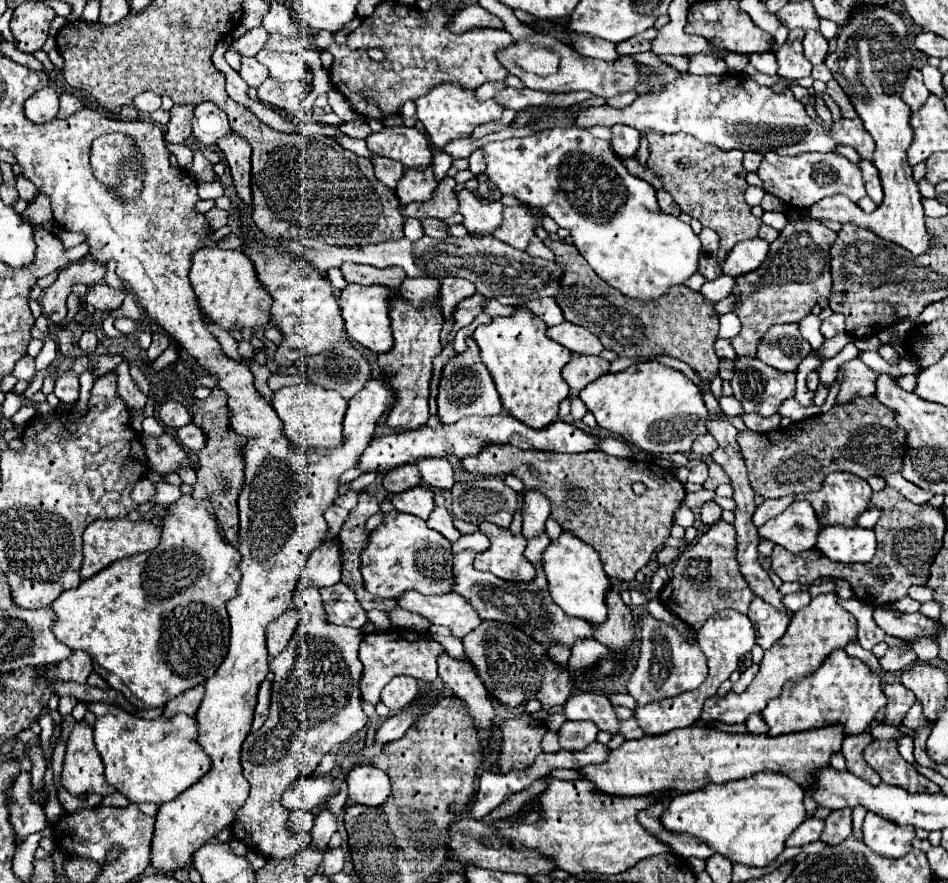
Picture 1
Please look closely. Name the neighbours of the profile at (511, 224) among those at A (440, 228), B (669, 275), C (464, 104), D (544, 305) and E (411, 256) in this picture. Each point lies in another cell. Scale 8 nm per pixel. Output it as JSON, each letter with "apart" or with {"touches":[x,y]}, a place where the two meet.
{"A":"apart","B":{"touches":[530,207]},"C":"apart","D":"apart","E":{"touches":[507,243]}}

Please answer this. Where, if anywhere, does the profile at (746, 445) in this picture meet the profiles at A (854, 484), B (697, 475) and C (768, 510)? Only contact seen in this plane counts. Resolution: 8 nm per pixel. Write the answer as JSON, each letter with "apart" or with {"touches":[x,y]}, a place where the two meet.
{"A":{"touches":[834,472]},"B":"apart","C":{"touches":[780,497]}}

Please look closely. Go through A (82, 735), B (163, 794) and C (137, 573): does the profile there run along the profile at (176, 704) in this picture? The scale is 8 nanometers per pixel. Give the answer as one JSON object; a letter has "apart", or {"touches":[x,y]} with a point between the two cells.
{"A":"apart","B":{"touches":[177,713]},"C":{"touches":[183,693]}}

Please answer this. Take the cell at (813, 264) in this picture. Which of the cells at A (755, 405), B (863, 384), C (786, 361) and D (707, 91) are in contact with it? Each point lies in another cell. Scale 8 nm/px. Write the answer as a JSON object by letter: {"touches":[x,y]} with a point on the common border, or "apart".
{"A":{"touches":[746,356]},"B":"apart","C":{"touches":[766,331]},"D":"apart"}

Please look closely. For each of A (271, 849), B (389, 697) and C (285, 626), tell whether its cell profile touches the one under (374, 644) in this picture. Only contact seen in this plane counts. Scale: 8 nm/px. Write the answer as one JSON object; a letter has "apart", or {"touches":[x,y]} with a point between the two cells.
{"A":{"touches":[362,666]},"B":{"touches":[392,678]},"C":"apart"}

